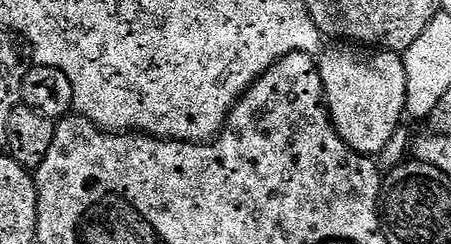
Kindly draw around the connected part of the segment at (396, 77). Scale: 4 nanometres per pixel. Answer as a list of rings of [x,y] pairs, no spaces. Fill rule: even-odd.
[[[335,42],[332,44],[335,45],[333,45],[332,48],[330,48],[330,46],[324,47],[317,56],[319,73],[321,74],[321,82],[323,83],[323,98],[327,105],[327,113],[331,115],[331,125],[335,127],[337,134],[354,152],[360,152],[361,155],[368,158],[378,157],[378,152],[385,151],[387,143],[394,138],[395,131],[399,128],[399,119],[404,119],[406,113],[406,70],[403,65],[404,57],[397,52],[376,50],[374,47],[364,46],[354,42]]]

